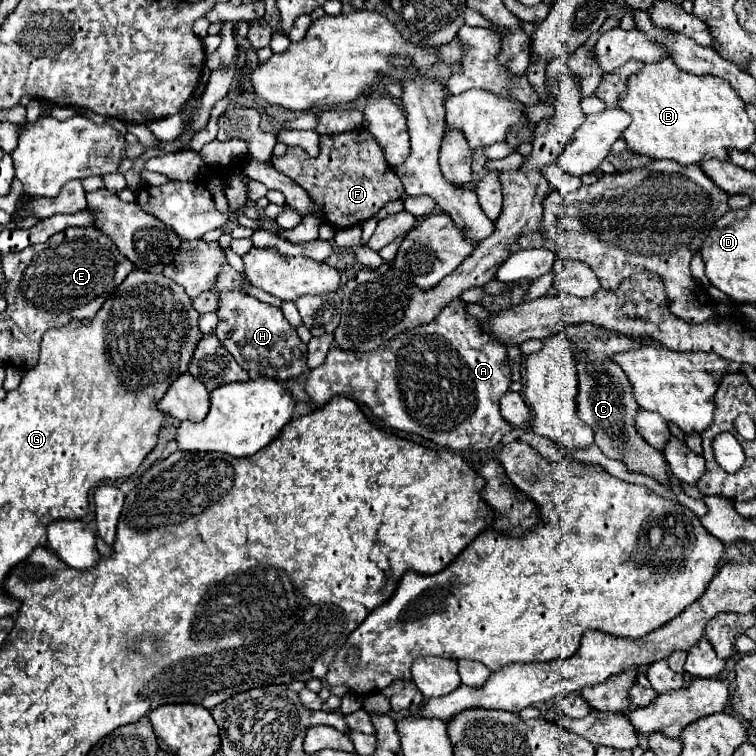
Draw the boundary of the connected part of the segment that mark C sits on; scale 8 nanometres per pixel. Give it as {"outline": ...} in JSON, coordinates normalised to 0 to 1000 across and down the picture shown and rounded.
{"outline":[[[757,430],[743,438],[757,451],[757,464],[762,472],[765,488],[765,552],[786,570],[786,586],[796,594],[796,599],[807,607],[820,607],[831,623],[857,628],[868,634],[873,642],[886,647],[886,628],[878,602],[870,594],[862,594],[841,573],[841,546],[847,536],[836,525],[836,507],[825,499],[825,491],[810,472],[825,462],[847,462],[852,456],[862,456],[868,451],[857,451],[854,446],[820,446],[820,440],[804,440],[804,435],[791,435],[788,430]]]}

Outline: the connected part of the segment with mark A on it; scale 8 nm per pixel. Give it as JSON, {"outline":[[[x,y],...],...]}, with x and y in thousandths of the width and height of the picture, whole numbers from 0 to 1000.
{"outline":[[[601,396],[582,411],[582,417],[571,427],[542,435],[497,464],[460,467],[437,462],[431,478],[423,485],[410,488],[402,517],[415,536],[429,536],[442,522],[463,525],[489,538],[492,546],[519,567],[558,575],[601,597],[648,594],[680,567],[672,557],[664,554],[659,541],[659,528],[675,515],[677,501],[669,459],[635,440],[630,425],[630,419],[614,411],[614,401],[608,396]]]}

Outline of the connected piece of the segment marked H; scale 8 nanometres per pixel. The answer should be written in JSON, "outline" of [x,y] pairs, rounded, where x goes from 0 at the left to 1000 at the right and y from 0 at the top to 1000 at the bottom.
{"outline":[[[304,382],[291,385],[291,403],[286,414],[291,419],[286,433],[288,448],[325,491],[347,493],[370,504],[394,499],[405,491],[405,454],[392,443],[389,433],[376,422],[368,406],[323,390],[315,382]]]}

